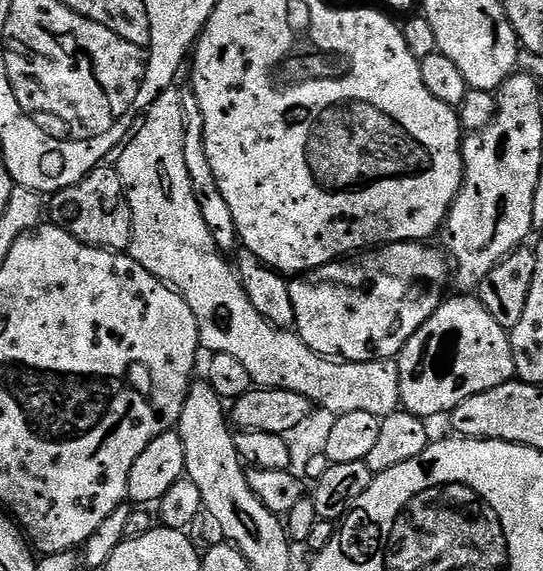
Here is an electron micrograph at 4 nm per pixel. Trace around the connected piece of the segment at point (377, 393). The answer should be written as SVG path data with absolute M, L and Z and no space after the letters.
M171 85L167 91L162 91L160 97L156 97L156 101L152 101L152 105L148 105L141 116L135 119L128 138L121 144L120 154L117 156L117 159L119 159L118 163L116 162L116 170L126 190L126 200L128 200L132 209L132 237L130 238L128 254L140 265L144 265L144 269L148 269L148 273L152 273L157 279L161 279L163 283L169 283L174 290L182 294L184 301L188 301L188 309L192 309L192 313L196 317L199 344L205 350L207 347L207 352L216 355L232 353L232 357L236 357L236 361L240 361L244 365L244 369L248 369L248 377L255 388L275 387L276 389L288 389L292 393L300 393L302 397L308 397L310 403L317 408L322 410L323 407L326 411L334 411L335 416L367 411L373 415L385 417L391 415L393 411L399 410L402 398L400 397L400 373L398 372L397 362L383 361L377 357L370 363L335 361L333 358L318 355L312 349L308 349L308 345L304 345L302 338L293 330L274 327L267 319L260 317L260 313L256 313L252 301L248 301L248 293L244 293L242 282L238 280L235 268L231 264L230 267L226 264L227 256L219 251L212 233L208 233L208 225L204 225L204 216L200 213L200 205L196 205L196 193L192 193L192 181L188 177L188 165L184 165L184 109L182 108L182 96L183 92L181 90L177 91L177 86L174 85Z

